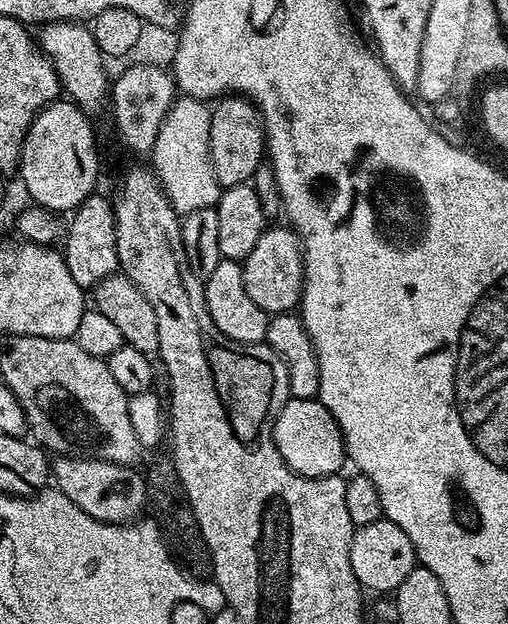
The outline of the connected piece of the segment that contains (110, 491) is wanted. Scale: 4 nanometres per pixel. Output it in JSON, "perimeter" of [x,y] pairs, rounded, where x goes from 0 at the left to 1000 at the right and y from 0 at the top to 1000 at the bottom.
{"perimeter":[[[120,729],[104,734],[98,742],[98,761],[106,769],[108,785],[120,787],[130,796],[138,796],[138,803],[146,803],[146,809],[154,809],[154,816],[161,816],[161,822],[169,822],[203,838],[250,838],[266,833],[281,821],[276,817],[281,816],[283,806],[287,813],[291,782],[285,763],[278,756],[274,761],[266,755],[268,752],[260,745],[219,742],[199,736],[167,736],[156,729]]]}

